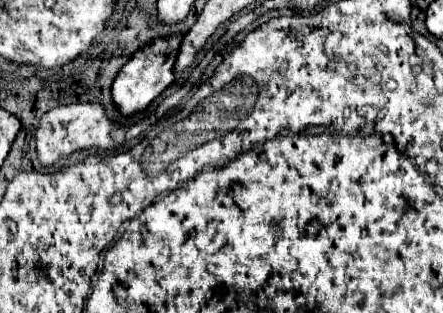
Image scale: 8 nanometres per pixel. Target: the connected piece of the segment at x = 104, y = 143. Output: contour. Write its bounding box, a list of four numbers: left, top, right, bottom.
[36,103,118,167]

